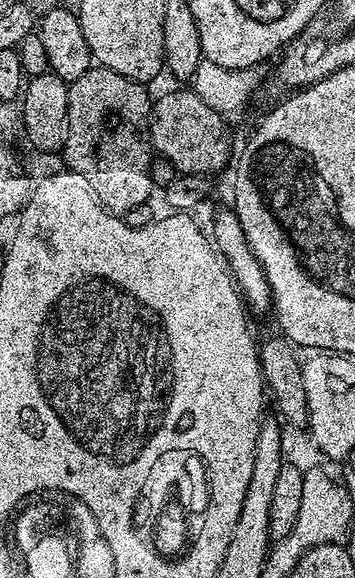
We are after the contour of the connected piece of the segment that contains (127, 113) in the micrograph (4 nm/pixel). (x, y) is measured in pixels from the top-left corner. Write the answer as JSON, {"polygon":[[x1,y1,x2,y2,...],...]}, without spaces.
{"polygon":[[91,65,88,69,88,73,84,73,84,77,76,77,74,83,68,86,68,137,66,138,66,144,63,145,61,154,66,155,65,166,69,170,80,173,88,181,88,185,92,185,94,195,99,201,102,202,102,206,111,213,126,213,122,211,134,211,146,198,149,197,150,191,155,190,154,182,150,176,150,161,152,158,152,144,150,142,150,116,152,114,152,95,149,90,143,84,137,83,134,79,124,77,120,73,116,73,112,69,107,67,99,67,97,65]]}

